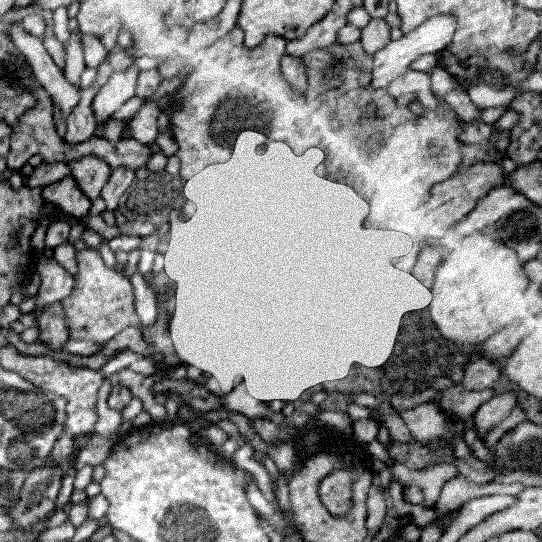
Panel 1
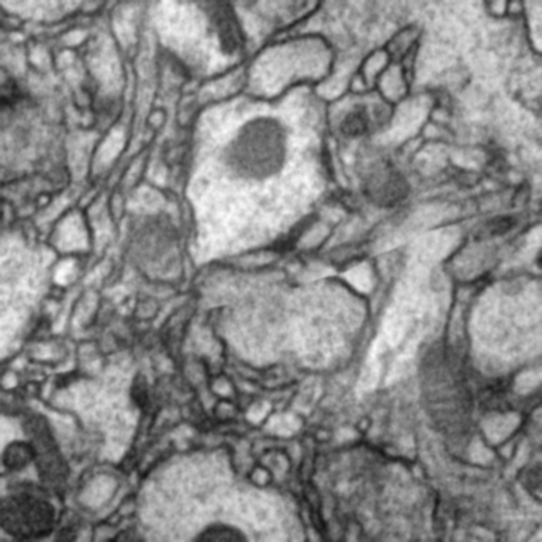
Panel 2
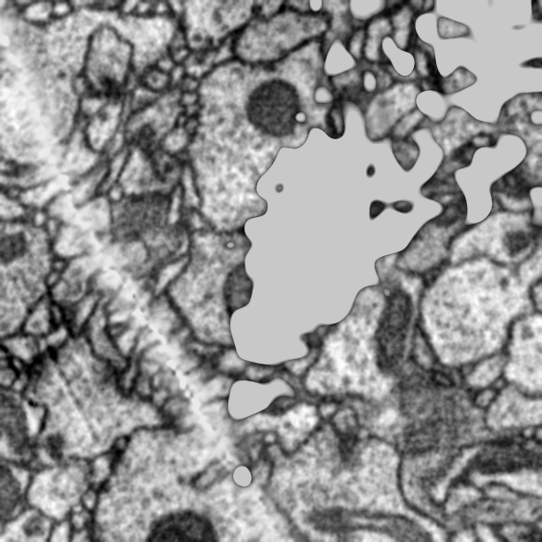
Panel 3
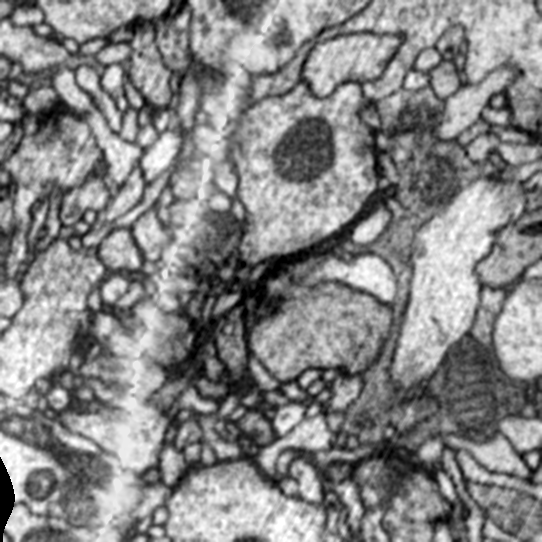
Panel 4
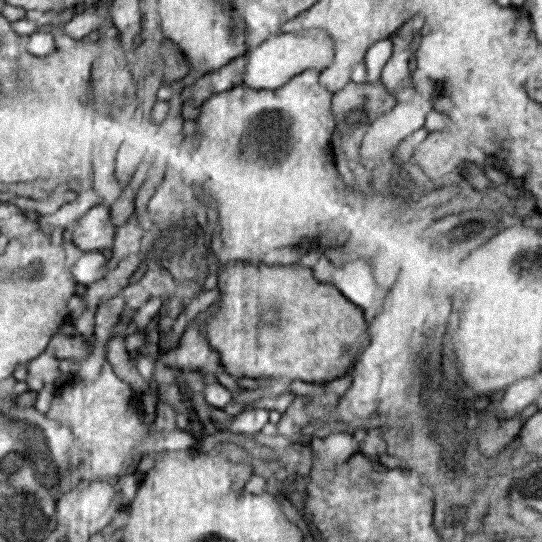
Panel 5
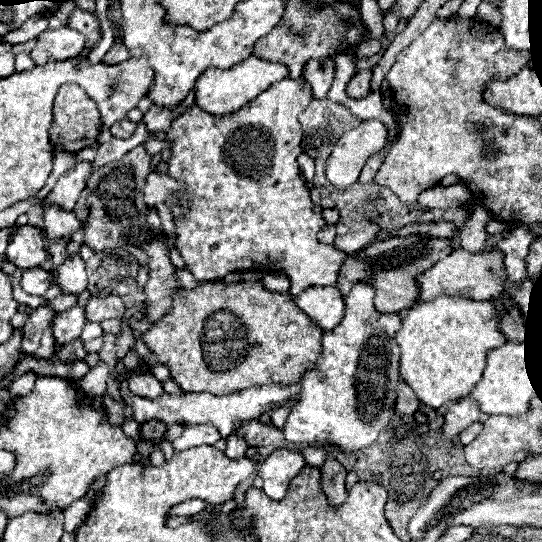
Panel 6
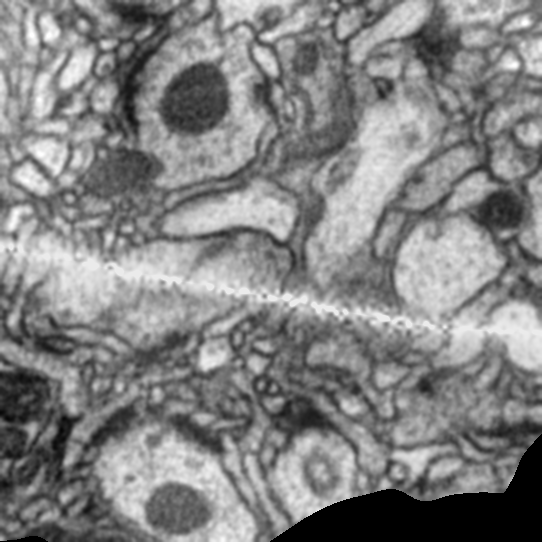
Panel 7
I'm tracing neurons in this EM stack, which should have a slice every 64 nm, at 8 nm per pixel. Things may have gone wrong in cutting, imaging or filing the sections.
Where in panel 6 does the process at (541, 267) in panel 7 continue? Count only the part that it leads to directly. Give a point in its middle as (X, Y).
(513, 326)

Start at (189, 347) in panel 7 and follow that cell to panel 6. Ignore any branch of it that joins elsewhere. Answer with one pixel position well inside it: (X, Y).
(224, 337)

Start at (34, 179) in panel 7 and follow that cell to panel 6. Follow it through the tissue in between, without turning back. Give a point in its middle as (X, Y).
(27, 252)

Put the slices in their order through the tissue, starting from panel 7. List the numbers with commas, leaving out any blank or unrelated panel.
7, 1, 4, 2, 5, 3, 6

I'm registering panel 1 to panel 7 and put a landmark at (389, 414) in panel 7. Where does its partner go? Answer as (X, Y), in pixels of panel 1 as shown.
(405, 437)

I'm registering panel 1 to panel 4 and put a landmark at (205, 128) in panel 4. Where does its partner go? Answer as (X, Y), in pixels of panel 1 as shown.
(149, 73)

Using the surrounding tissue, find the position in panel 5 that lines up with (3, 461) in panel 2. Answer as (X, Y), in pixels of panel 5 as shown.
(0, 470)

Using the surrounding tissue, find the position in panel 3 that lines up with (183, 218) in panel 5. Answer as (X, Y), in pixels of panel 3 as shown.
(157, 183)

